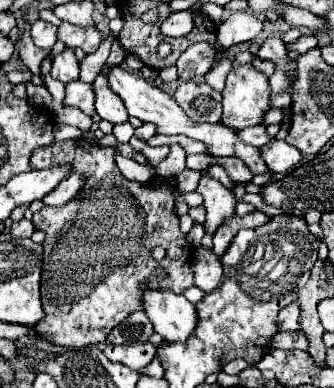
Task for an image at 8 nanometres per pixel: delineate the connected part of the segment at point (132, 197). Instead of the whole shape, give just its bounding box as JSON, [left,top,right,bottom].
[30,140,194,348]

